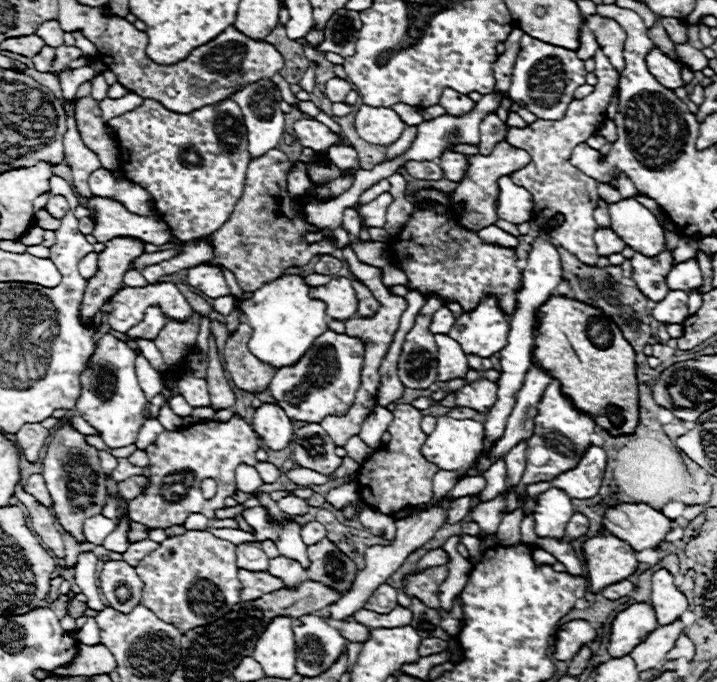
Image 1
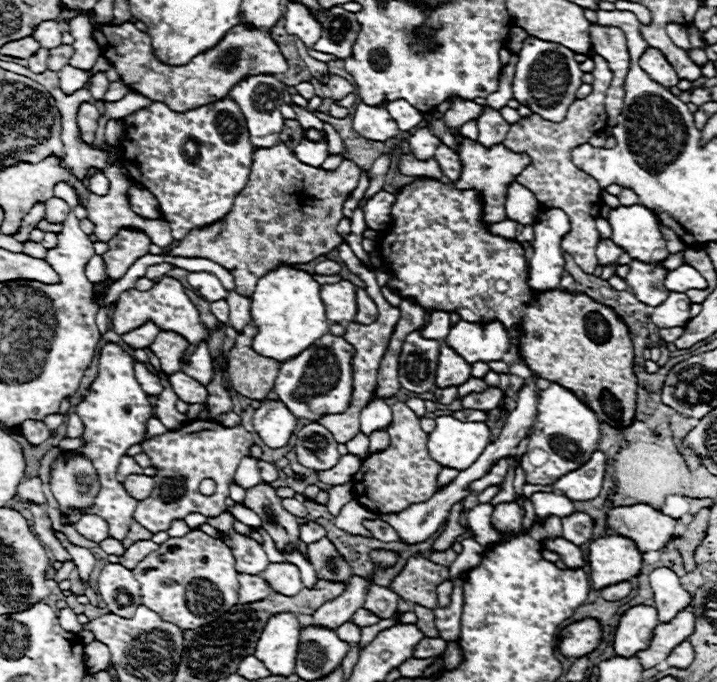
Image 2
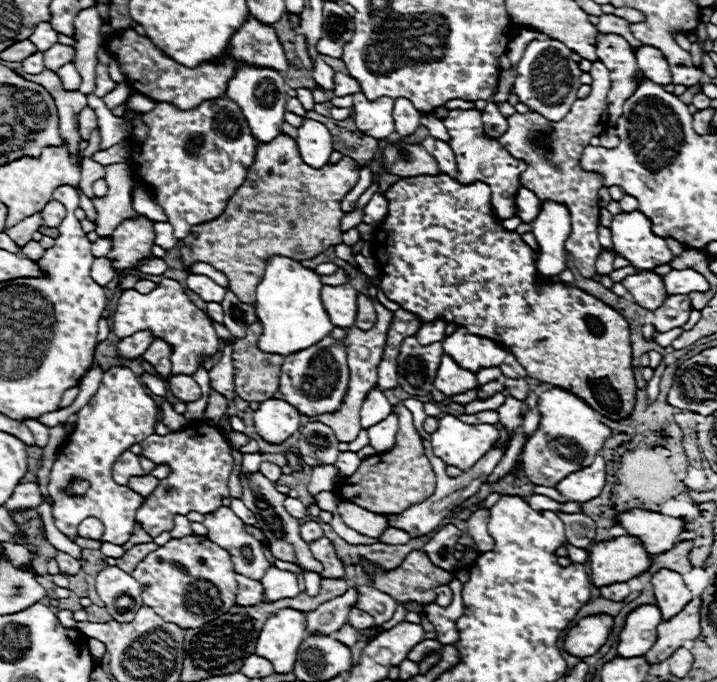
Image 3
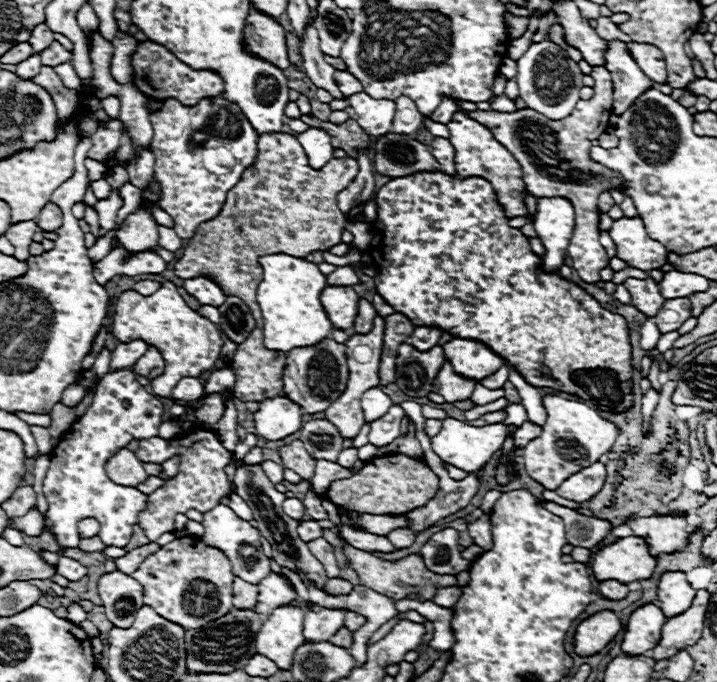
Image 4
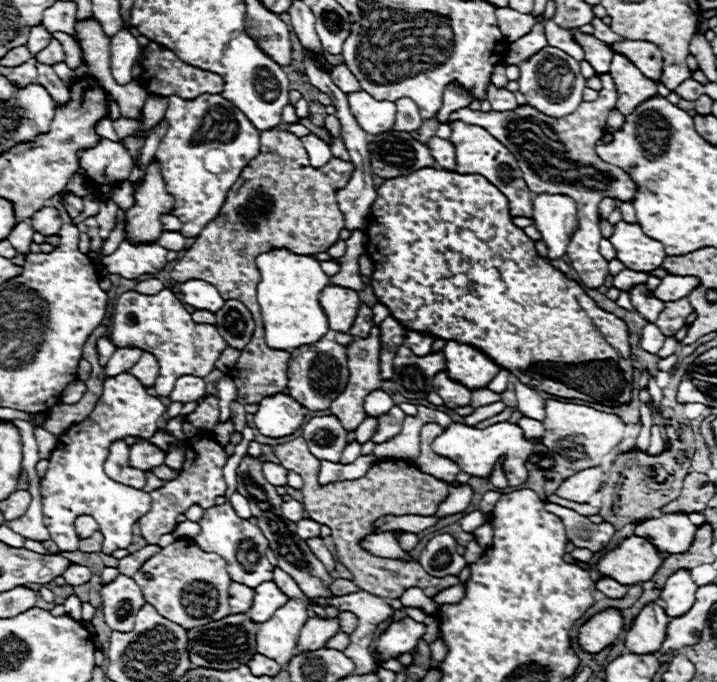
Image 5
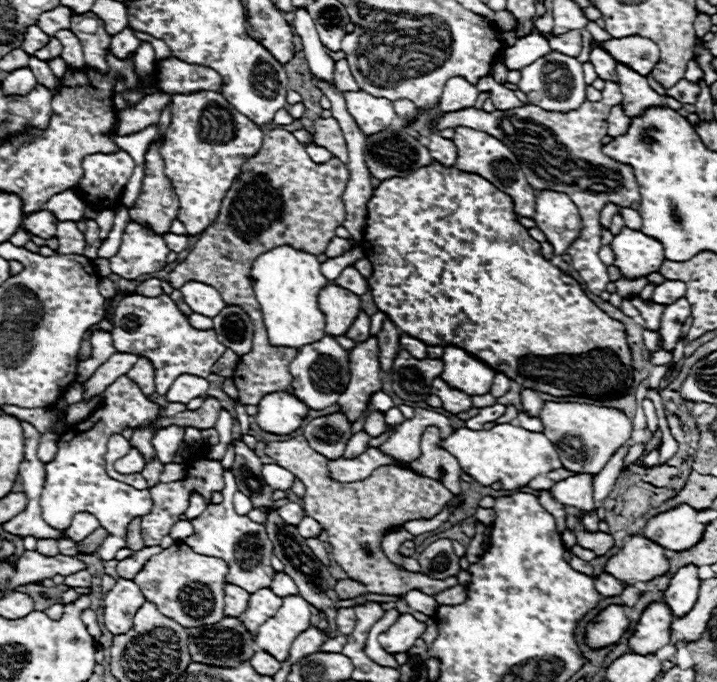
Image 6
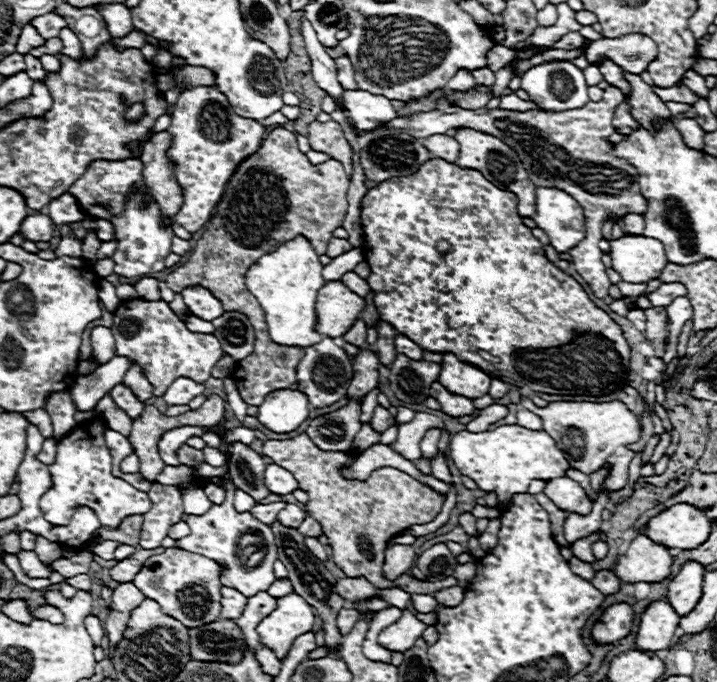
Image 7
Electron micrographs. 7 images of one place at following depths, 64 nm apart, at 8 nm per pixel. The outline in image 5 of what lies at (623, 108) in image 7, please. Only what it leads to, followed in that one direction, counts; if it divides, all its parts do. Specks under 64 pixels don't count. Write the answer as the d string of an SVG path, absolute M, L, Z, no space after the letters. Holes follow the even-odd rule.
M614 108L614 110L610 112L610 116L608 116L608 134L618 132L618 130L622 128L622 124L624 124L624 114Z

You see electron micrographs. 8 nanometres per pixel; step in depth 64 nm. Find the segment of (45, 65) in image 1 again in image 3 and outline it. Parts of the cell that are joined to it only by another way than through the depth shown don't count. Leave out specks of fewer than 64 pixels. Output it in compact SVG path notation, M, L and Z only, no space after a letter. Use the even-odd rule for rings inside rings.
M36 52L36 54L28 56L26 60L22 60L22 72L26 72L26 74L40 74L42 70L44 70L42 52Z

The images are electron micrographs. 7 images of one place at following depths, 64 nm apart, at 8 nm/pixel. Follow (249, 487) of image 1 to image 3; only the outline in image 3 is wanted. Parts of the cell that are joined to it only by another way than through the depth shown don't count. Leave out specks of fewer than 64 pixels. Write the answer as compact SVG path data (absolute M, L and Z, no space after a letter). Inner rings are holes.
M256 452L256 454L244 454L242 456L242 472L256 472L260 462L262 462L262 454Z

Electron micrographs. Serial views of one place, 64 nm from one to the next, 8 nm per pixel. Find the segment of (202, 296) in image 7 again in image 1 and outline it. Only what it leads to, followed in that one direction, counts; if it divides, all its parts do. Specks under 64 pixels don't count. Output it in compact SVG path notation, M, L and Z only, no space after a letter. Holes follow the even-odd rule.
M196 266L196 268L188 268L188 284L198 288L202 294L210 296L210 298L218 298L218 296L228 296L230 290L224 282L222 272L216 266Z

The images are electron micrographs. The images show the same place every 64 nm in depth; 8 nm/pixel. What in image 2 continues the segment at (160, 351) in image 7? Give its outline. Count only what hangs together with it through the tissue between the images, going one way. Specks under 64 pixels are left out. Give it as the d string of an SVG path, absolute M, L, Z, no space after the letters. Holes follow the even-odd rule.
M164 276L160 282L154 284L154 288L150 288L146 292L140 292L140 290L132 288L132 290L122 292L120 298L116 300L116 308L114 308L114 314L112 314L112 330L116 334L122 336L122 334L142 326L148 320L152 320L160 328L168 328L174 322L174 332L180 334L182 338L186 338L188 344L190 344L182 354L182 362L186 362L194 354L194 350L198 348L198 344L202 340L210 338L210 328L206 328L204 322L200 320L200 312L192 304L192 300L186 296L182 284L174 278L168 278L168 276ZM137 362L134 366L135 376L139 384L150 394L150 396L160 396L164 386L162 386L160 379L150 371L147 371L145 365Z

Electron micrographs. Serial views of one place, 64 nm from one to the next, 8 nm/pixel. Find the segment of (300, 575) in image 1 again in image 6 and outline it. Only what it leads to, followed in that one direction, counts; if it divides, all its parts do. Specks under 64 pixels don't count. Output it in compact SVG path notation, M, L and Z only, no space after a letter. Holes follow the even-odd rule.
M262 588L250 596L248 608L240 616L240 622L246 626L246 630L252 636L256 636L258 624L262 624L262 620L268 620L270 616L274 616L274 612L280 608L280 604L282 604L280 596L274 596L270 588Z

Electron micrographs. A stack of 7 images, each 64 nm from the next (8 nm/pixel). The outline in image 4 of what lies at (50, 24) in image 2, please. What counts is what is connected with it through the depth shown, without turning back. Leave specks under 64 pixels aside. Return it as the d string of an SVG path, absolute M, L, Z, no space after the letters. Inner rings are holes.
M38 24L38 28L30 32L28 44L34 48L34 52L42 52L42 48L46 48L46 44L52 44L52 42L54 42L54 32L50 32L46 24Z

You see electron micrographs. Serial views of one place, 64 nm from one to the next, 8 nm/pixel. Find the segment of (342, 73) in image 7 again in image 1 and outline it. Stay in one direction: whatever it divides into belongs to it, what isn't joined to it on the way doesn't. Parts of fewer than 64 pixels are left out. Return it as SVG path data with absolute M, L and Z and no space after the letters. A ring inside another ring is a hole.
M332 78L332 80L326 82L326 90L324 90L324 94L326 94L332 102L342 102L342 100L348 96L350 90L354 90L352 82L342 80L342 78Z

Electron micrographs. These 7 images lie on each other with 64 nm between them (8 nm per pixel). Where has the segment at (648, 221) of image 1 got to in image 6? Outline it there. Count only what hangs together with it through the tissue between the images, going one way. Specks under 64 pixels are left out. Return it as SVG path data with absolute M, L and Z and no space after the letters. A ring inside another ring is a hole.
M622 228L622 232L614 236L610 248L614 252L614 266L618 266L620 274L628 280L658 272L666 260L658 240L630 228Z

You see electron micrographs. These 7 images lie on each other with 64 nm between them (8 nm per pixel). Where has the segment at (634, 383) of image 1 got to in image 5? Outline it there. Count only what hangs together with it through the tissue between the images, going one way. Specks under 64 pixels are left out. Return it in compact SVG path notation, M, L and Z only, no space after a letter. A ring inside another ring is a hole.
M420 168L418 172L412 172L408 176L388 178L376 190L376 200L370 206L370 220L368 220L366 234L368 234L366 254L374 262L374 274L372 274L374 296L380 304L384 304L390 310L390 314L404 328L414 330L414 332L424 332L434 338L456 340L460 344L474 346L474 348L482 350L494 364L506 368L522 384L526 384L534 390L542 390L542 392L562 396L562 398L580 398L580 400L598 402L598 404L606 404L606 406L620 406L630 400L634 366L630 362L630 342L628 342L628 328L626 328L624 320L620 320L618 316L614 316L610 312L600 310L594 304L594 300L588 298L588 294L584 292L584 288L578 282L566 278L560 270L550 266L548 260L538 256L538 252L534 248L534 240L530 240L522 228L512 224L506 196L484 176L458 174L458 172L450 172L450 170L442 170L442 168Z

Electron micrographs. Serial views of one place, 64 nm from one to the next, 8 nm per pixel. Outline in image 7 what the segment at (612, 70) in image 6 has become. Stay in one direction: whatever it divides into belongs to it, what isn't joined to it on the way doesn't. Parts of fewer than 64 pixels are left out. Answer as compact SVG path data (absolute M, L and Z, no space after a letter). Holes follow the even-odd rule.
M604 60L598 68L600 68L600 72L602 72L602 76L604 76L604 80L606 80L608 84L612 84L612 86L620 88L624 96L628 96L628 94L630 94L630 84L626 82L622 68L618 68L616 64L610 64L610 60Z

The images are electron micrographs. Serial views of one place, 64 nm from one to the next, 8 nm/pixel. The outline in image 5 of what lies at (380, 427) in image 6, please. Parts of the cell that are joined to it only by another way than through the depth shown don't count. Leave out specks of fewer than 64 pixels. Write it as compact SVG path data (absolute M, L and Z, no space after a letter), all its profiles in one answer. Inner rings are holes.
M368 416L360 426L358 426L358 430L356 430L356 440L358 442L368 442L372 436L374 436L374 432L376 432L376 428L378 428L378 418L372 418L372 416Z

